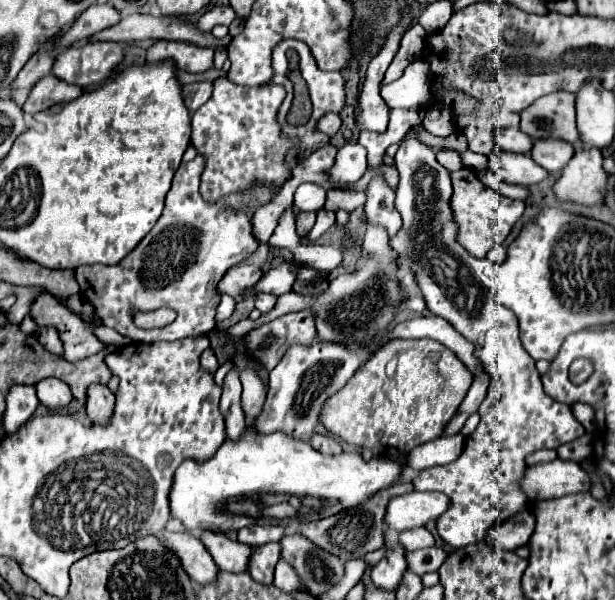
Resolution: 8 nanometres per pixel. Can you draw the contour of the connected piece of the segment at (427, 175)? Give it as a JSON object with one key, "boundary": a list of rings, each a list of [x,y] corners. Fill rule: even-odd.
{"boundary":[[[409,136],[403,138],[403,144],[399,152],[395,154],[395,162],[399,170],[395,208],[397,212],[401,212],[401,218],[403,218],[401,230],[389,238],[389,246],[397,254],[395,262],[399,268],[407,266],[415,274],[415,280],[423,292],[427,310],[435,316],[445,318],[461,336],[465,336],[475,346],[477,358],[481,360],[483,368],[491,376],[487,396],[479,408],[481,422],[477,430],[467,438],[463,454],[453,464],[427,468],[413,478],[413,486],[417,490],[443,492],[449,498],[449,508],[437,520],[437,532],[447,544],[451,544],[451,548],[463,548],[467,544],[481,542],[485,538],[487,528],[491,528],[497,520],[507,520],[509,516],[517,514],[521,508],[529,504],[529,500],[519,492],[519,480],[525,472],[525,456],[529,452],[535,452],[541,448],[559,448],[561,444],[583,436],[585,428],[575,420],[567,404],[555,402],[553,398],[545,396],[543,386],[541,386],[541,376],[535,368],[535,360],[525,352],[519,340],[517,318],[513,316],[509,308],[505,308],[505,304],[493,298],[493,292],[485,290],[485,284],[479,282],[481,280],[479,274],[471,268],[471,264],[487,264],[487,260],[479,260],[471,256],[457,242],[457,222],[453,220],[453,210],[451,210],[453,186],[451,186],[449,170],[445,170],[435,160],[435,154],[429,146]]]}

